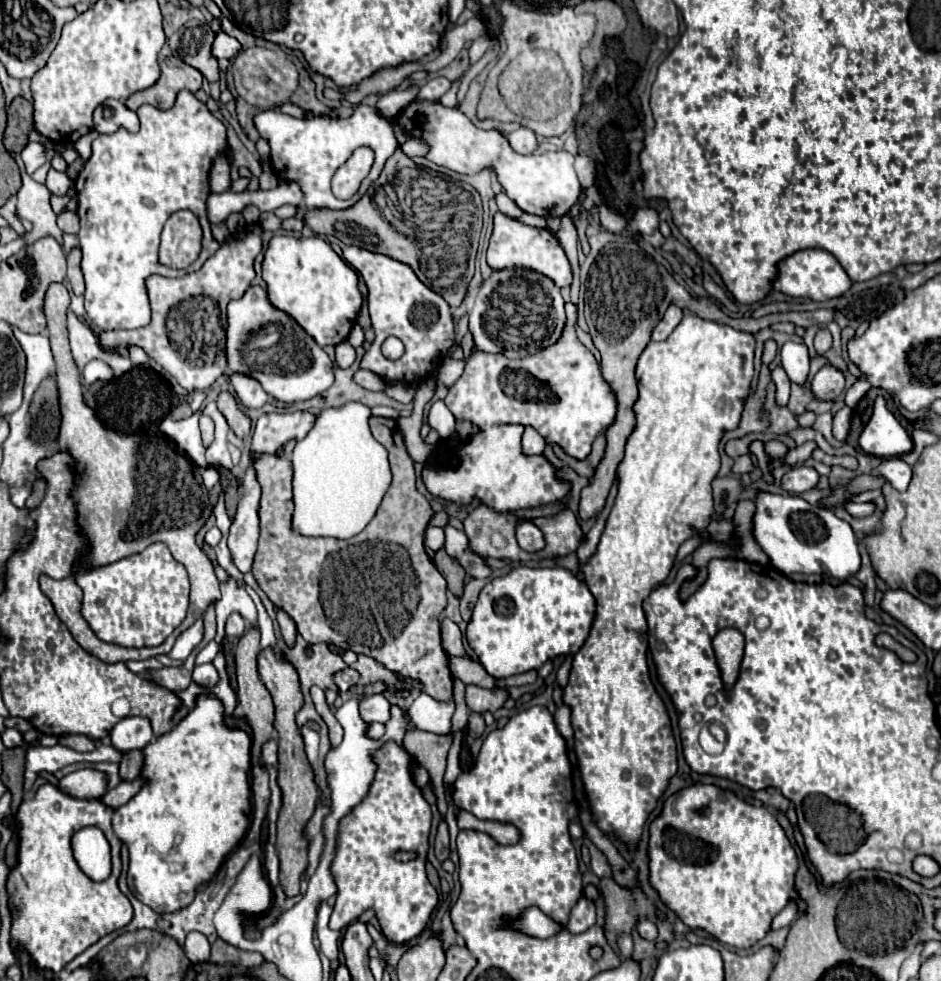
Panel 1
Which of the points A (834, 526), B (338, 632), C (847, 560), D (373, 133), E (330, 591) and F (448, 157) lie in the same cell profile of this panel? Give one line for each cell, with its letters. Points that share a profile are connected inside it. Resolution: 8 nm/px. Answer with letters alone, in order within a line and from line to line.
A C
B E
D
F

